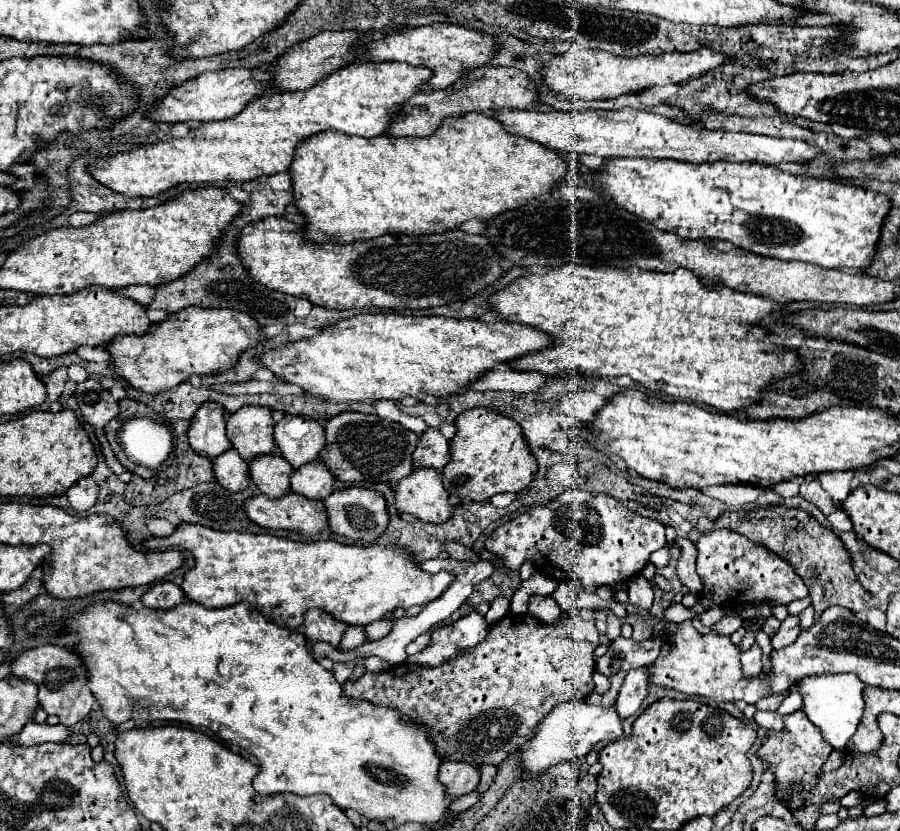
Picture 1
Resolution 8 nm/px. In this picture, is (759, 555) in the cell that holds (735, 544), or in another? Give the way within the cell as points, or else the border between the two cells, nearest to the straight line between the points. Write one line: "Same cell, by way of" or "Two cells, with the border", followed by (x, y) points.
Same cell, by way of (747, 549)

